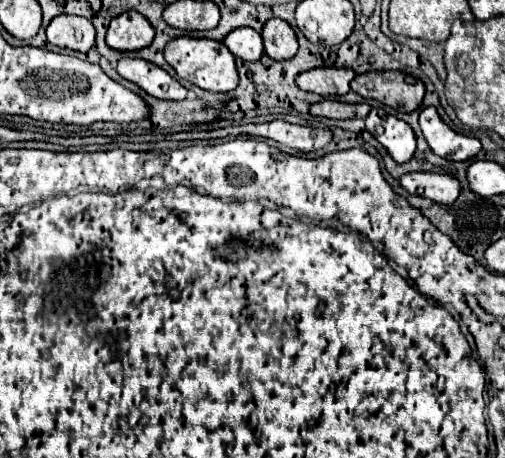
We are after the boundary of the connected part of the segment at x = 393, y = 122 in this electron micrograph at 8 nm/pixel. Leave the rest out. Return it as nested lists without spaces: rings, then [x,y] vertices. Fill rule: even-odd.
[[[372,109],[366,117],[366,129],[386,147],[396,163],[412,159],[412,153],[416,151],[416,137],[406,121],[386,115],[382,109]]]

